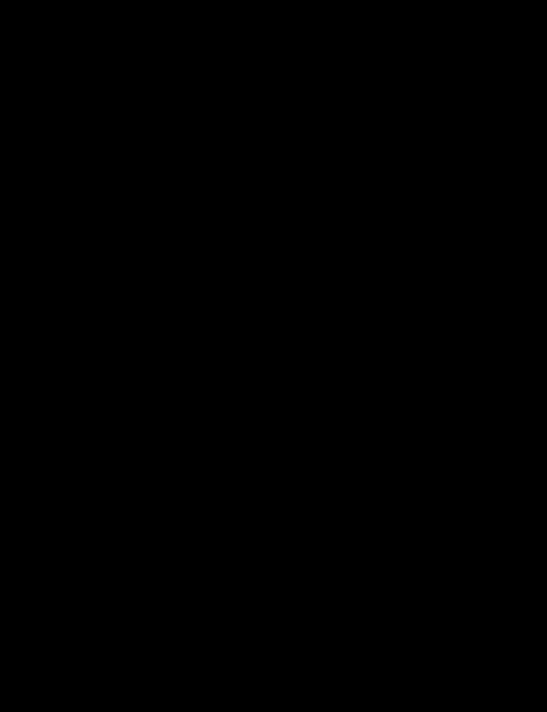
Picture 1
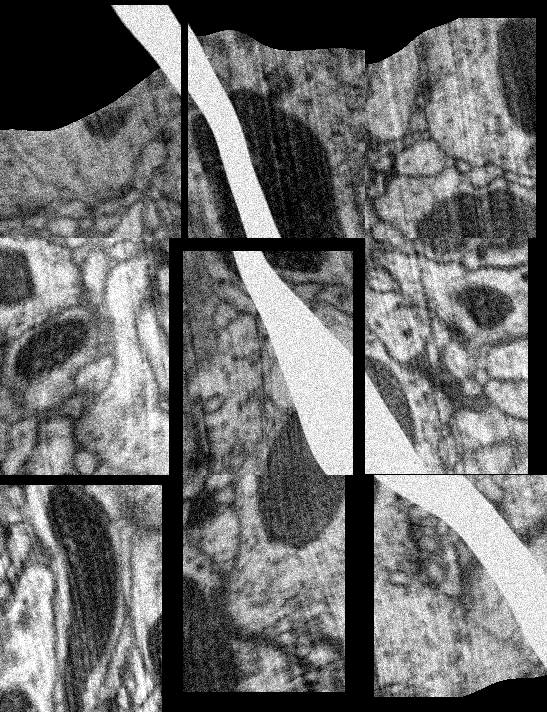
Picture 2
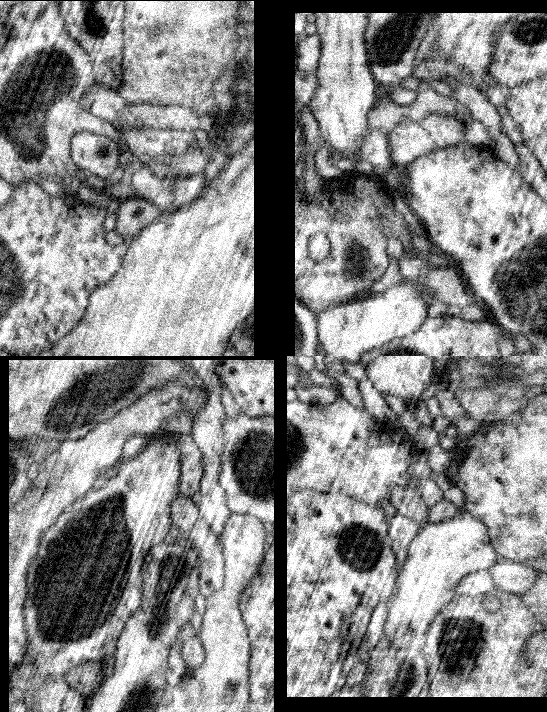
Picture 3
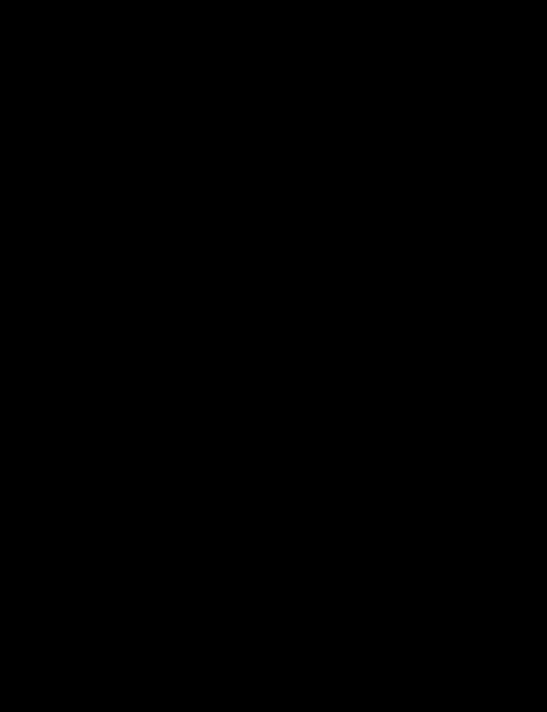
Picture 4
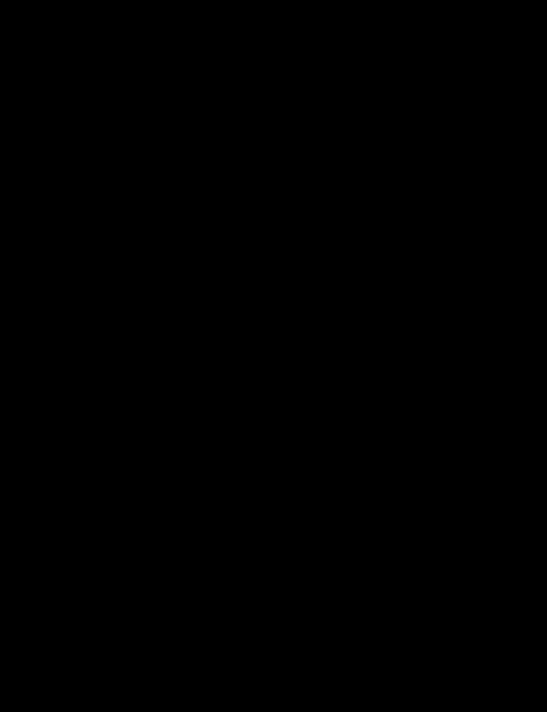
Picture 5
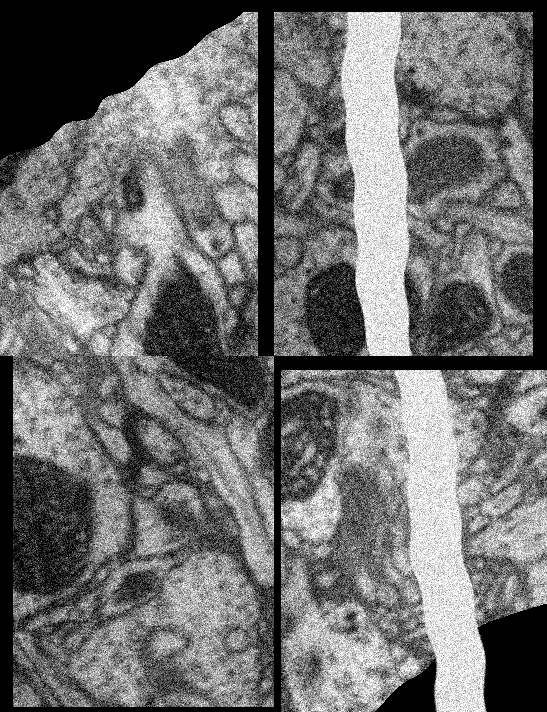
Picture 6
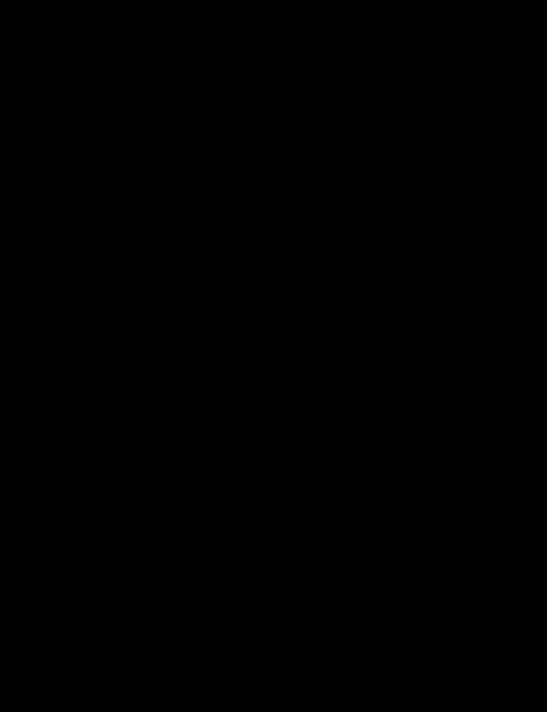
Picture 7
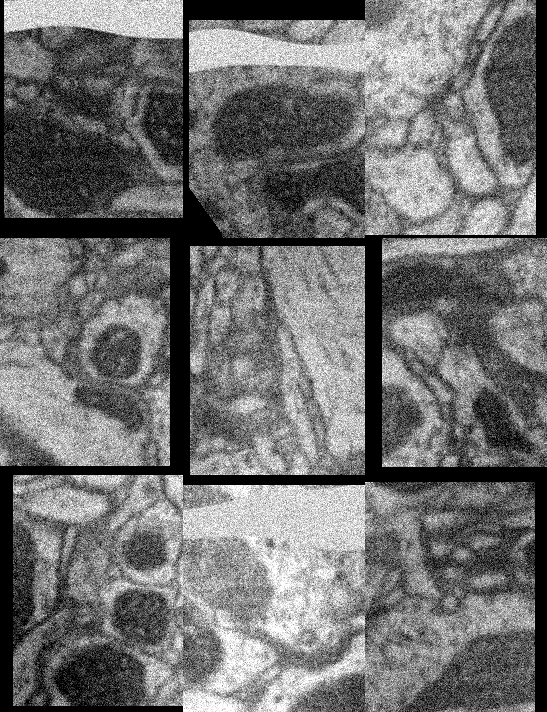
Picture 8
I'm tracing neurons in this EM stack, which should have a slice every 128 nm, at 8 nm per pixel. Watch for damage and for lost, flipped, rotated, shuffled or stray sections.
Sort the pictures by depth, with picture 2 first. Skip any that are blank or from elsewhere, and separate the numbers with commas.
2, 8, 6, 3

